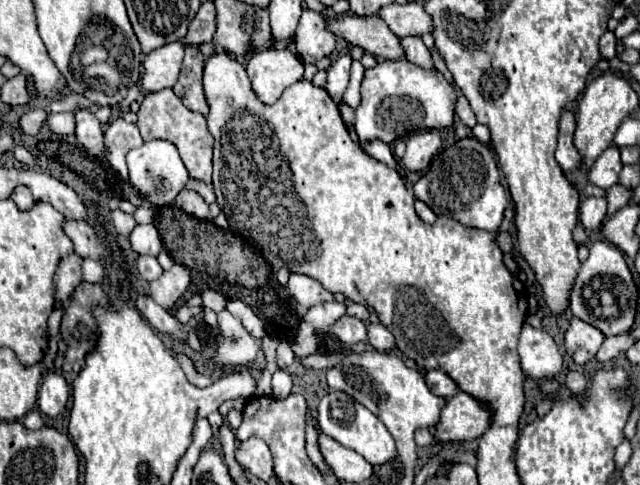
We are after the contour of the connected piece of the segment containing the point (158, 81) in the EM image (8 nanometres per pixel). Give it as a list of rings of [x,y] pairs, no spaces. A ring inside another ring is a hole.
[[[171,42],[165,44],[143,58],[145,74],[141,78],[141,86],[147,92],[159,92],[165,88],[171,88],[179,76],[183,62],[183,44]]]

